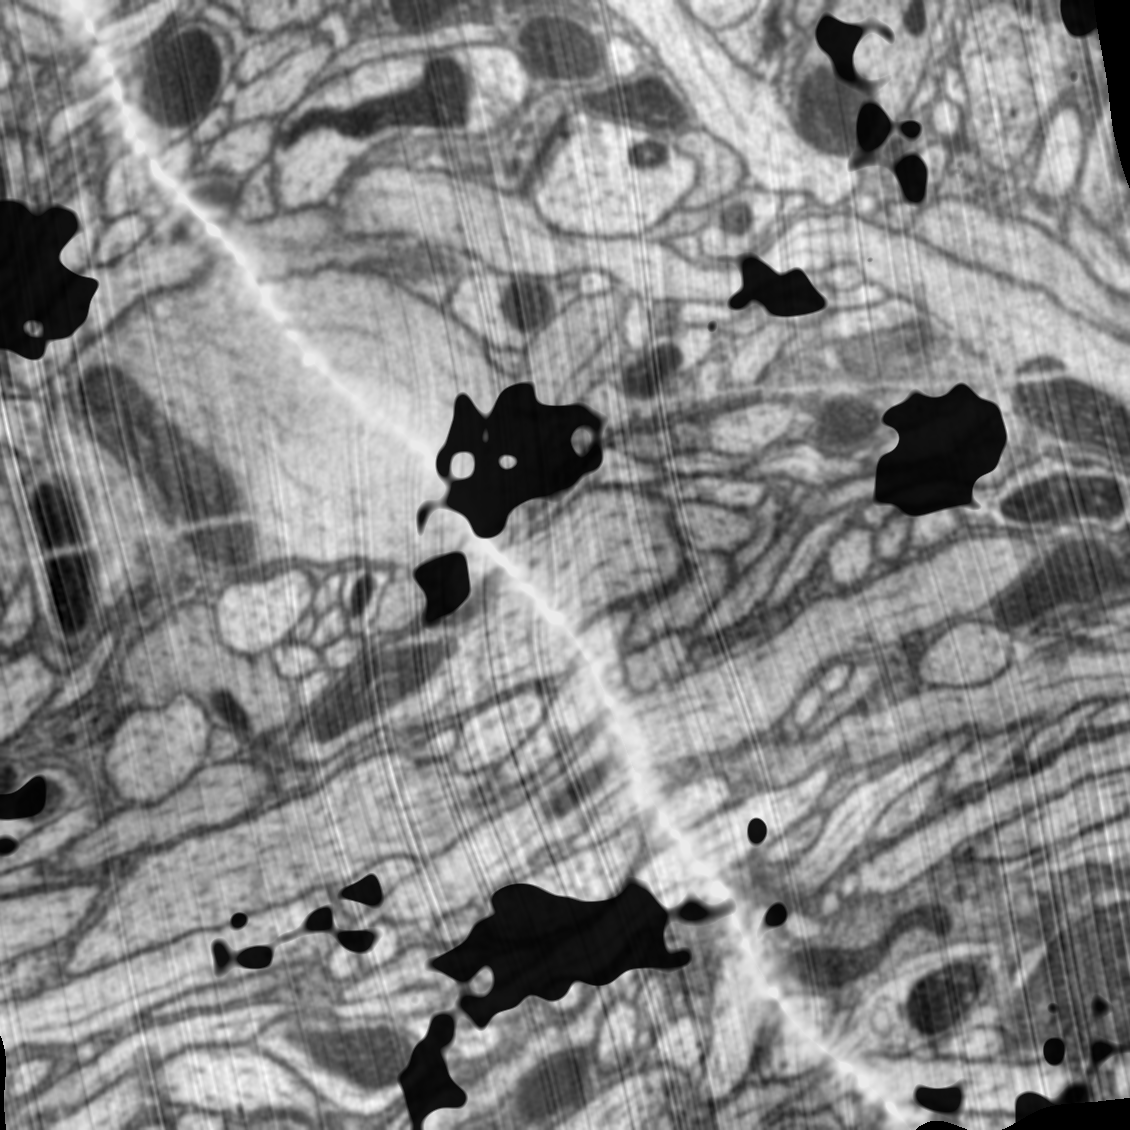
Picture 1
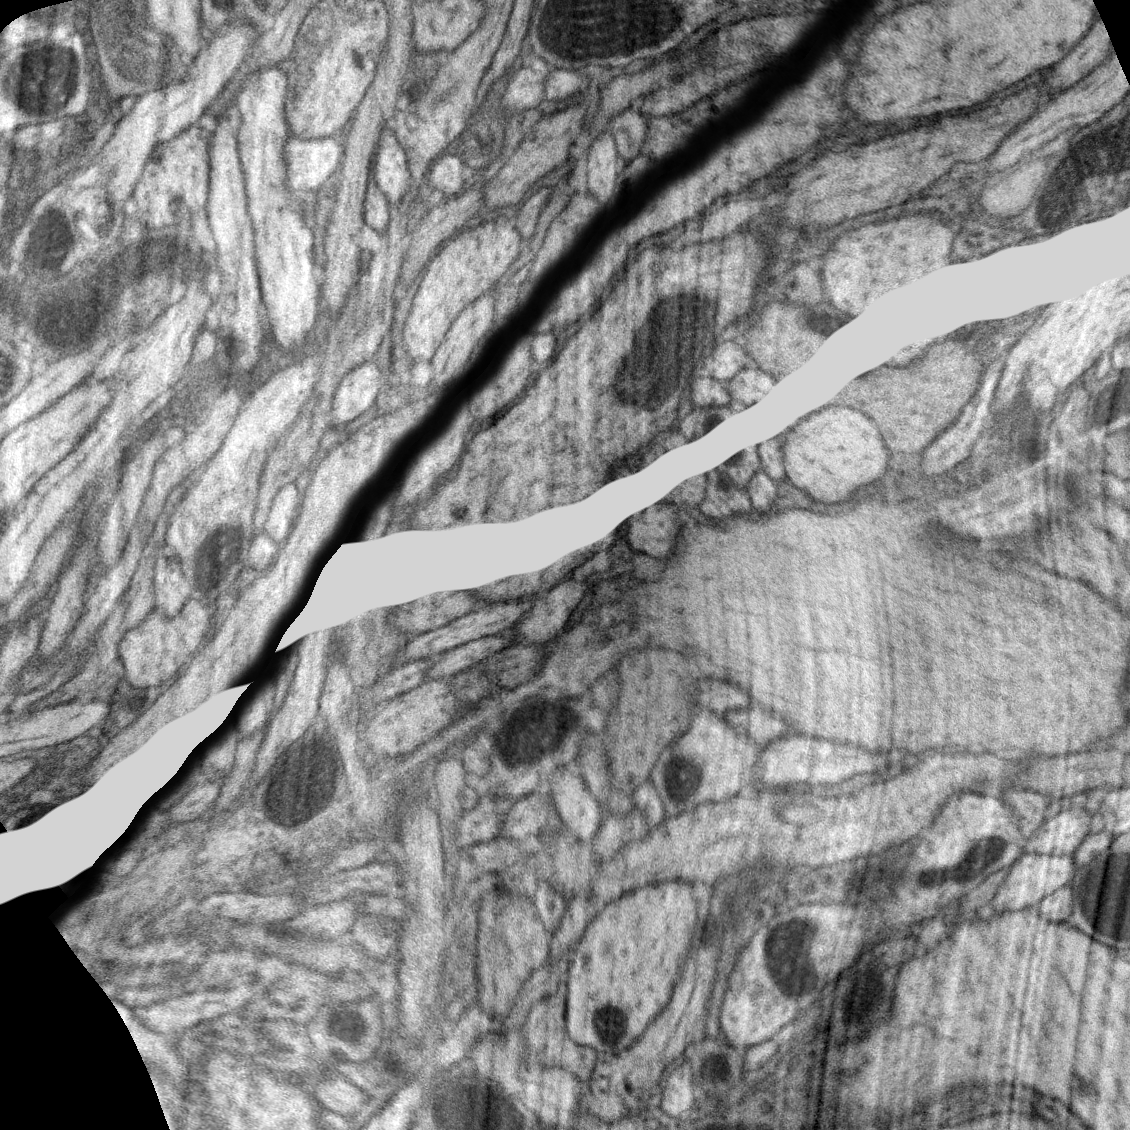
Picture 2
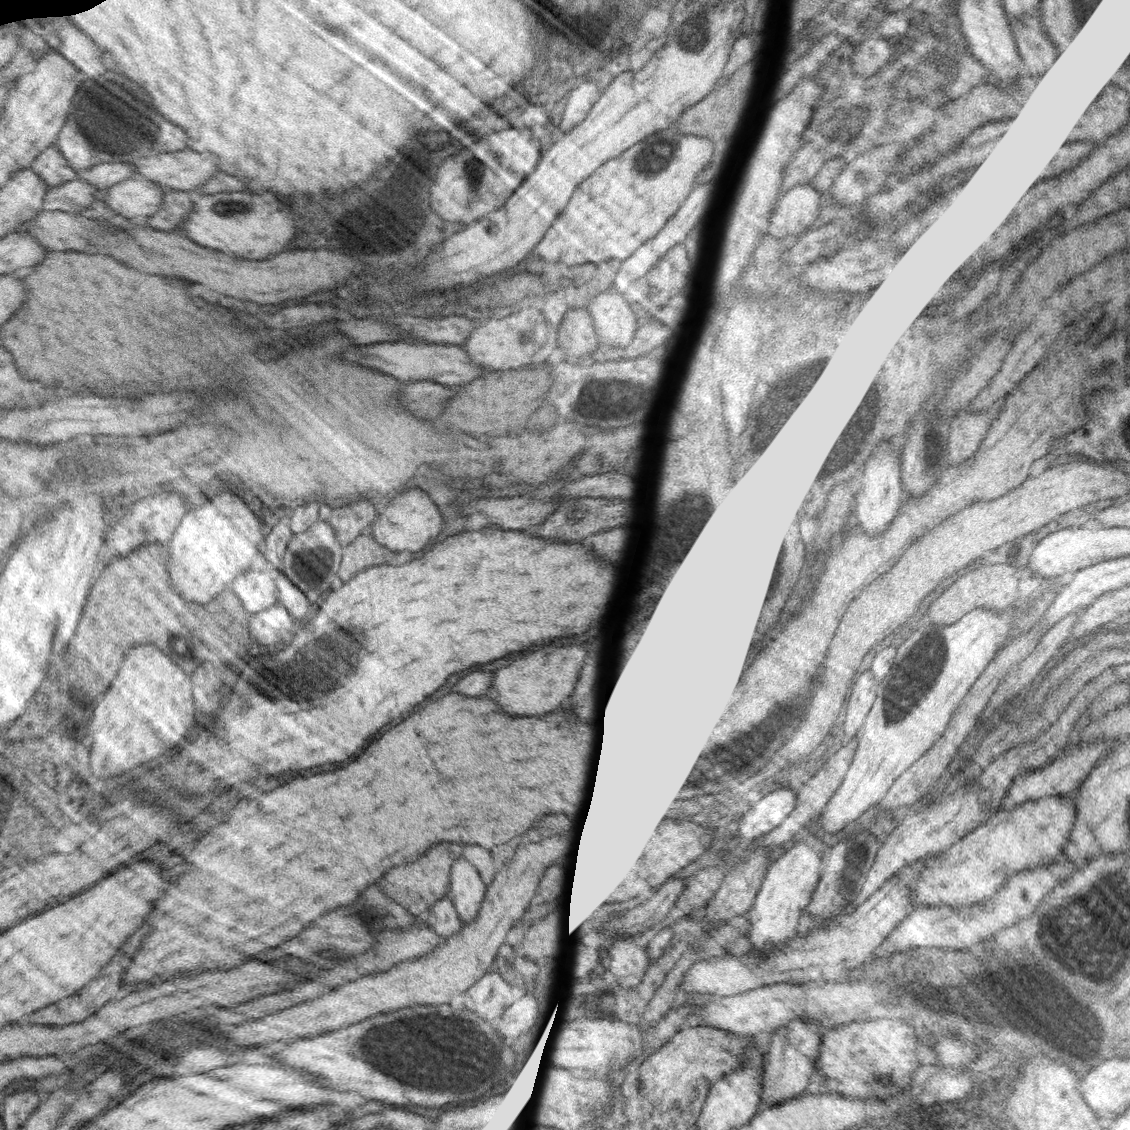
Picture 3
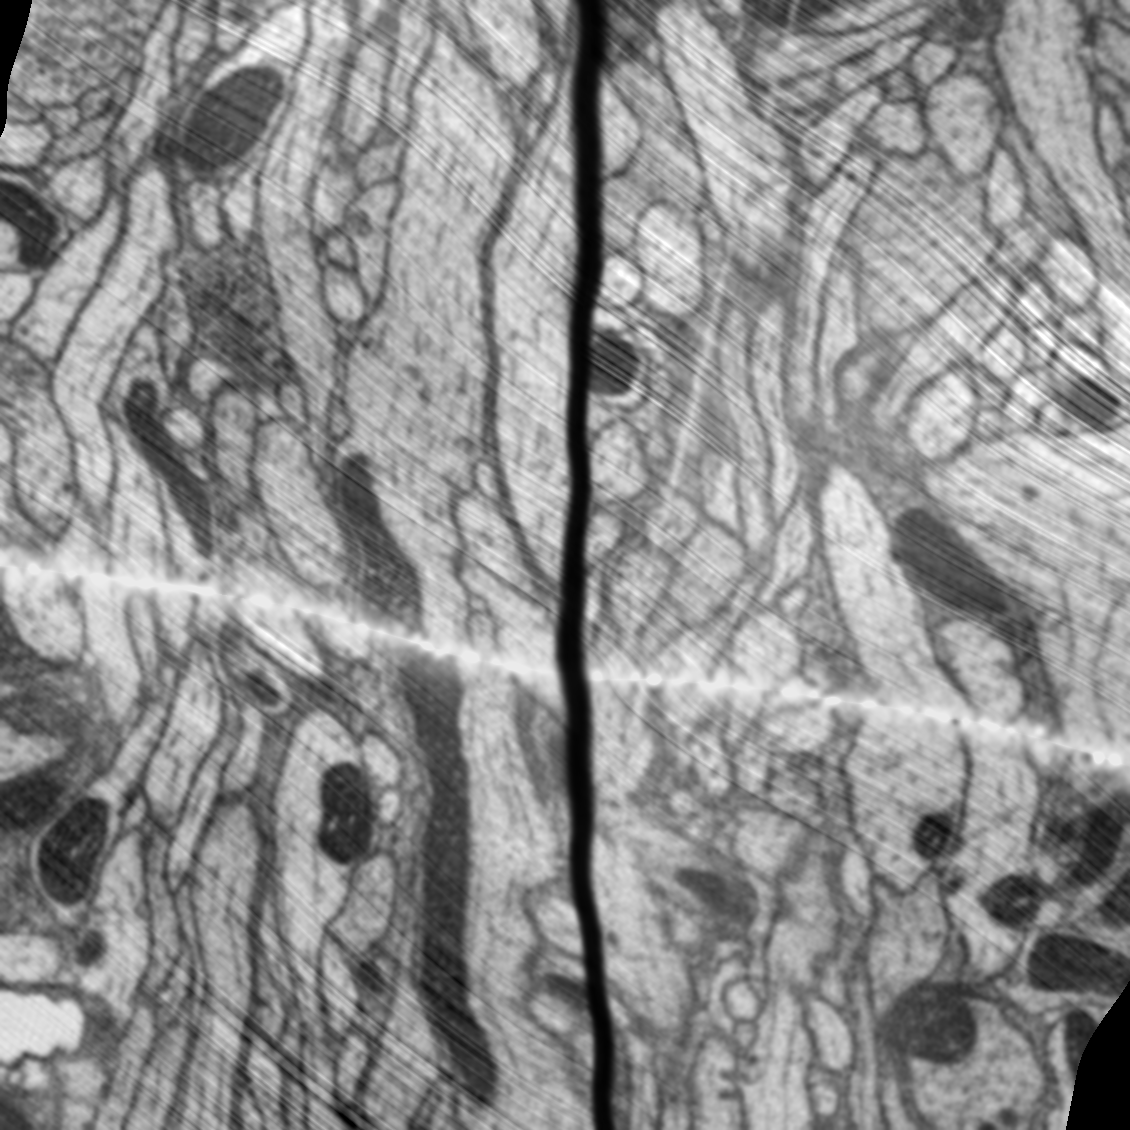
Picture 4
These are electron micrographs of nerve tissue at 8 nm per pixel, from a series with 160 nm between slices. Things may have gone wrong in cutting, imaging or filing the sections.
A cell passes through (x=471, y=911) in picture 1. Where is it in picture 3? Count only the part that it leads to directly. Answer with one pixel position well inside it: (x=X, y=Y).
(x=670, y=844)

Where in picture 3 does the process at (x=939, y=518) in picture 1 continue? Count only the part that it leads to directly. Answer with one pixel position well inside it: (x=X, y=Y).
(x=968, y=432)

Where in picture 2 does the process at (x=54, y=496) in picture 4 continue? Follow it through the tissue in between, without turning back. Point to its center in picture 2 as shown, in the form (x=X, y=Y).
(x=338, y=49)

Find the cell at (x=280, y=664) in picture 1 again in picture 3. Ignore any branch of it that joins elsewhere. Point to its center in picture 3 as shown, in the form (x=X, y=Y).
(x=254, y=592)

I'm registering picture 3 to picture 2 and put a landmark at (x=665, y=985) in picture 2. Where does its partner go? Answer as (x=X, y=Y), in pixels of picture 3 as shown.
(x=574, y=192)

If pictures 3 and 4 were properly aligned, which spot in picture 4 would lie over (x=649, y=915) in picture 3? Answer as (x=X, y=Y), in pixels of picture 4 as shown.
(x=218, y=470)

